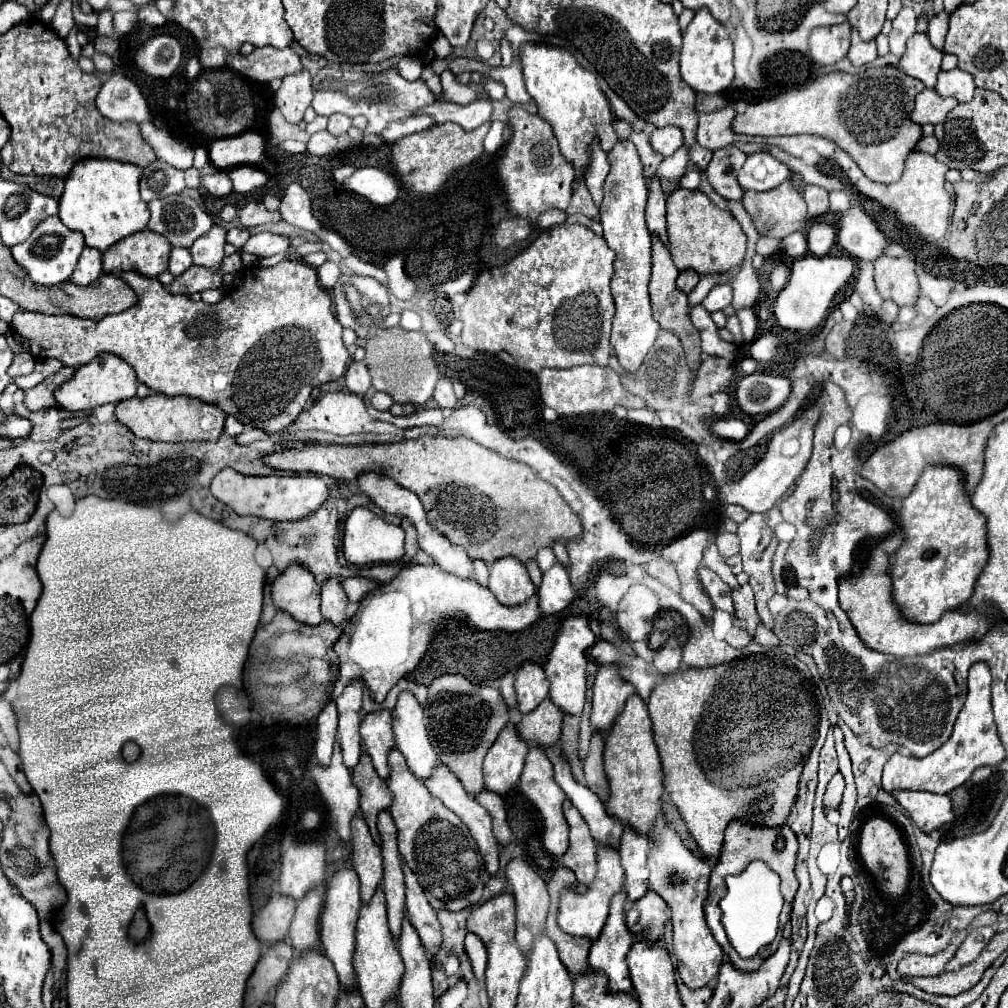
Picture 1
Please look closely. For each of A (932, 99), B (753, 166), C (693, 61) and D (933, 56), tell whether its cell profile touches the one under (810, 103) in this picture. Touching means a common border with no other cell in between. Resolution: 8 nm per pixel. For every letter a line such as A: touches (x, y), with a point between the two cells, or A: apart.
A: touches (914, 107)
B: apart
C: apart
D: touches (911, 76)

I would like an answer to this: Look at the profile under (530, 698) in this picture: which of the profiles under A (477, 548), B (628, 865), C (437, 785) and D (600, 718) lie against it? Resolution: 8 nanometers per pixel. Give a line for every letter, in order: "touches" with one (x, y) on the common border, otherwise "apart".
A: apart
B: apart
C: apart
D: apart

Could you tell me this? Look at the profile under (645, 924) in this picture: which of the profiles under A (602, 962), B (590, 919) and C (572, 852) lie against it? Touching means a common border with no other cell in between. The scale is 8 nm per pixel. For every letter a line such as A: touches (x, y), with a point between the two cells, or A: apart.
A: touches (626, 922)
B: apart
C: apart

